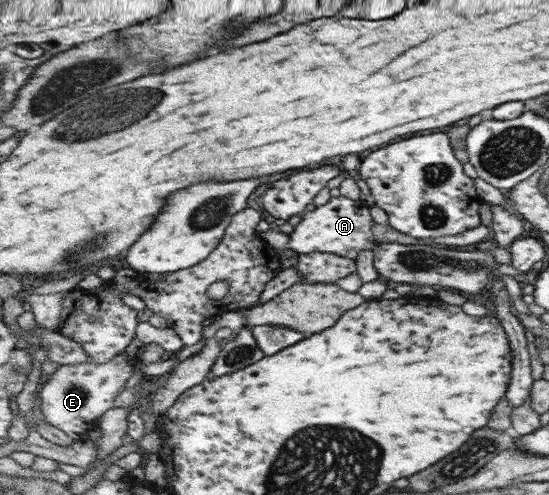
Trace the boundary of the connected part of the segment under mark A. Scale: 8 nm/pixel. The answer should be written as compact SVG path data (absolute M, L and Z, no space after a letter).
M340 194L302 216L302 220L289 235L288 248L302 254L329 252L355 259L360 250L372 251L378 245L372 234L374 223L370 207L364 200L351 200Z

